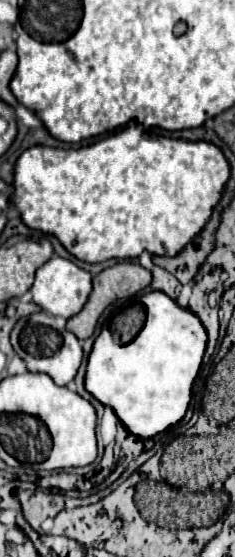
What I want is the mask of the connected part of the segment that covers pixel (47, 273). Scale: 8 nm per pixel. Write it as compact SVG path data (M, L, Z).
M53 256L47 264L43 264L37 270L35 282L31 286L33 302L37 306L41 306L45 312L49 312L53 316L61 316L61 318L71 318L75 314L79 314L83 310L83 306L87 304L91 292L93 292L91 274L87 270L79 268L75 262L61 258L61 256Z

